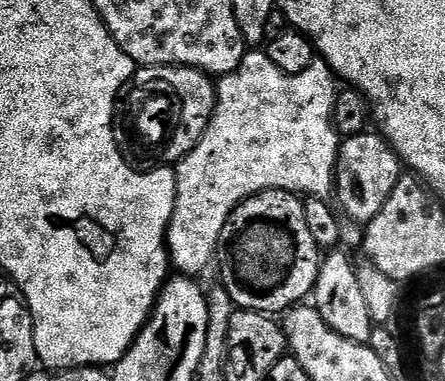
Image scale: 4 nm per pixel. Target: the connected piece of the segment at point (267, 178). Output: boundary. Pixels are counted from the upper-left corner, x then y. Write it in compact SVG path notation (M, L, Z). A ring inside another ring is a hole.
M249 49L239 69L220 76L215 86L215 113L195 149L191 149L191 153L187 153L175 167L177 200L165 246L169 249L170 264L176 270L178 267L181 270L178 272L185 277L201 277L209 262L218 258L223 225L227 225L233 210L252 195L278 190L282 186L281 171L293 171L292 190L305 197L332 200L337 186L339 136L333 125L333 106L337 103L339 83L324 59L314 58L313 64L303 69L303 73L288 75L271 65L264 50Z

